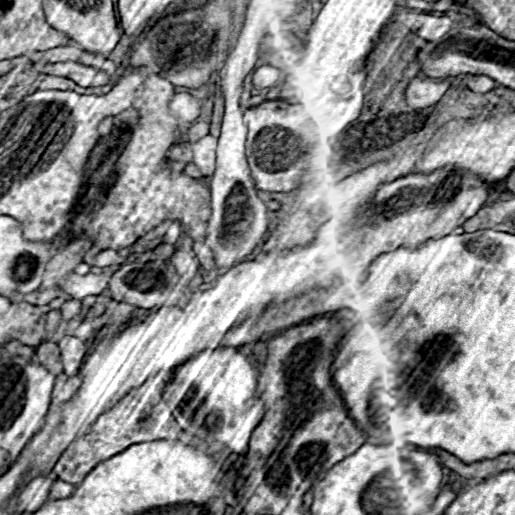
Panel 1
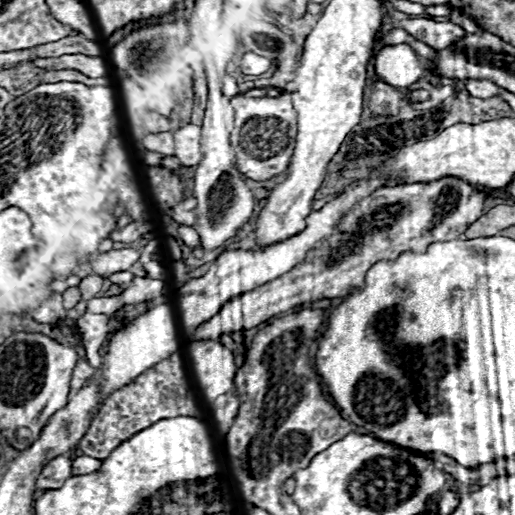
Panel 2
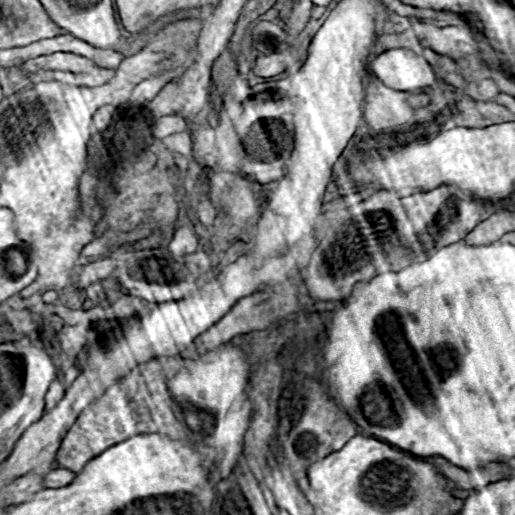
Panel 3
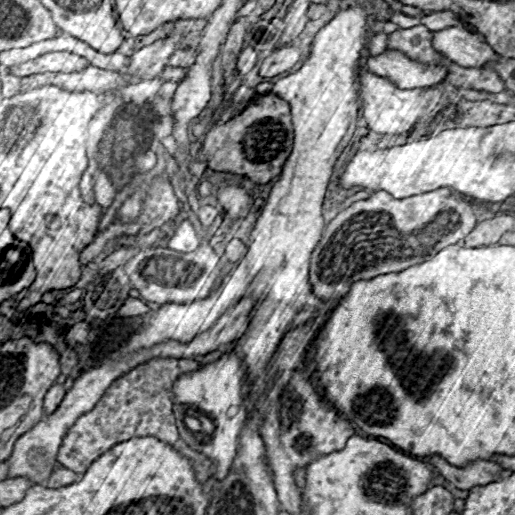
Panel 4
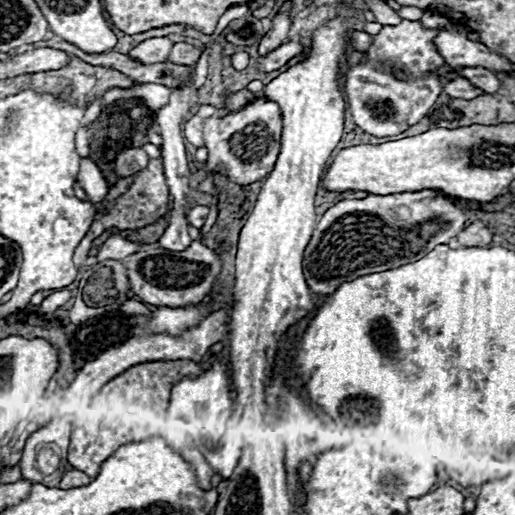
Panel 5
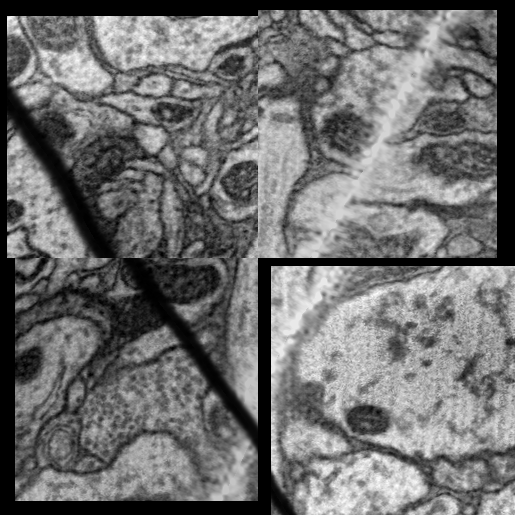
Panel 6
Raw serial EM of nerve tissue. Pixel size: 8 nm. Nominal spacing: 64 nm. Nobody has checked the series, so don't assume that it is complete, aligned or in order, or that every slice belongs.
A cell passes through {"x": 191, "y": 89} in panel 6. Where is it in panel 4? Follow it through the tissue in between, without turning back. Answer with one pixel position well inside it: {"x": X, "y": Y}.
{"x": 186, "y": 57}

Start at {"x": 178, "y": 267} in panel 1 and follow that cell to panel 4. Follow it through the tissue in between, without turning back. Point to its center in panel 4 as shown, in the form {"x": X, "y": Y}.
{"x": 186, "y": 240}

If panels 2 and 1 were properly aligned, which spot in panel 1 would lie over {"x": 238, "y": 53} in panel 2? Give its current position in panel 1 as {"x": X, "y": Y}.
{"x": 255, "y": 66}

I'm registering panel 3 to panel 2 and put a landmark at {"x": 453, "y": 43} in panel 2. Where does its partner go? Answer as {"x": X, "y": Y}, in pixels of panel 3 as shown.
{"x": 454, "y": 47}

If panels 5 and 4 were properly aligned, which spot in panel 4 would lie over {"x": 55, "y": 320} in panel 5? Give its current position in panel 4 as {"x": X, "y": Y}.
{"x": 64, "y": 321}

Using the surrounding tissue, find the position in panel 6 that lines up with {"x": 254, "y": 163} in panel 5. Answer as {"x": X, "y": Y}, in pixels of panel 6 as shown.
{"x": 249, "y": 199}

